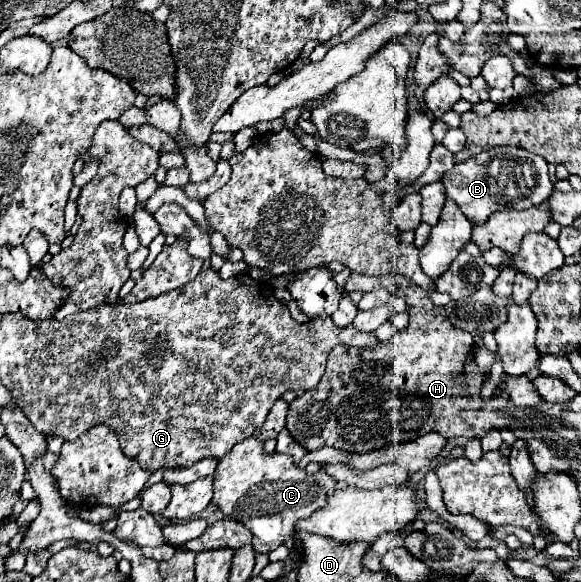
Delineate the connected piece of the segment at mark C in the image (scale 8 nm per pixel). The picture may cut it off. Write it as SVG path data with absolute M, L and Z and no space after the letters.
M257 437L237 443L231 453L219 461L213 477L213 503L227 517L243 523L253 533L253 549L257 553L269 553L281 543L287 543L295 521L323 509L327 499L337 491L337 481L325 471L325 467L309 475L295 467L289 455L265 453L263 443Z

